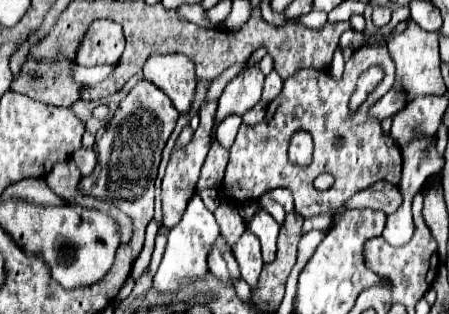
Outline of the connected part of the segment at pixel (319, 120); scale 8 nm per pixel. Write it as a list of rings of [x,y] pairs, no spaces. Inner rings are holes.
[[[386,43],[356,49],[350,61],[346,63],[342,81],[334,81],[328,71],[316,69],[304,69],[292,75],[292,79],[286,79],[282,93],[268,105],[264,121],[254,127],[242,125],[234,145],[230,147],[232,155],[222,181],[222,187],[230,202],[244,205],[248,201],[259,200],[270,189],[286,187],[292,191],[296,199],[296,211],[302,217],[310,217],[338,209],[356,191],[370,187],[380,179],[398,185],[402,171],[400,147],[390,139],[390,135],[382,131],[380,121],[368,115],[368,107],[374,101],[378,101],[386,91],[390,91],[392,83],[394,83],[394,63],[388,55]],[[374,65],[380,65],[384,69],[384,79],[374,91],[368,93],[368,99],[364,101],[362,109],[356,109],[356,113],[352,113],[348,103],[356,89],[356,83],[360,75]],[[296,129],[310,131],[316,141],[316,155],[308,167],[296,167],[286,157],[290,135]],[[338,135],[344,137],[344,147],[340,149],[336,149]],[[320,173],[330,173],[336,177],[336,183],[328,191],[318,191],[312,185],[312,181]]]

